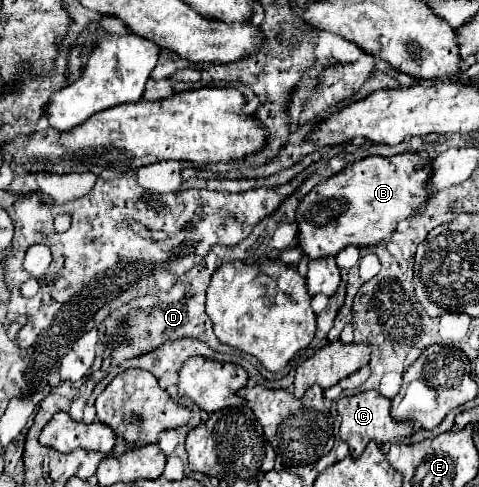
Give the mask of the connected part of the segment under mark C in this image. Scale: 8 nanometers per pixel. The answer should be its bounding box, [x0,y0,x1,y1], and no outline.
[337,390,415,458]

